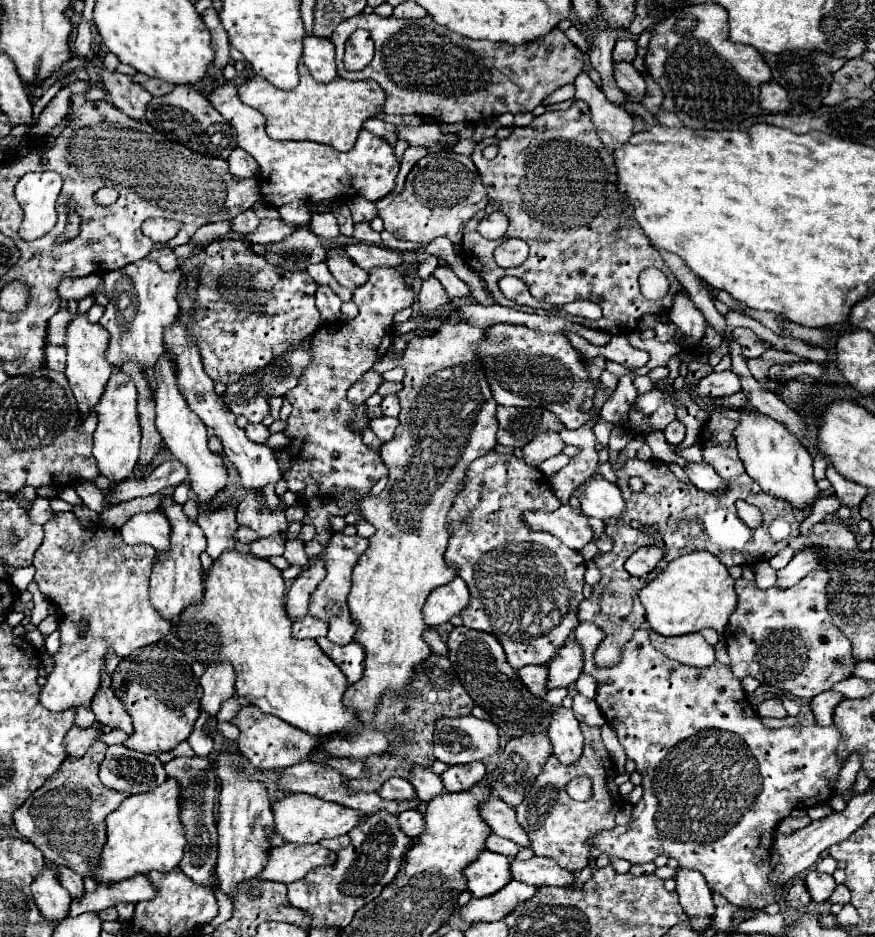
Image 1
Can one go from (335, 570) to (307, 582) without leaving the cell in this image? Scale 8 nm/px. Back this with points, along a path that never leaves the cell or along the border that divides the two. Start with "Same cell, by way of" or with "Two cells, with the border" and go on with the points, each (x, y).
Two cells, with the border (309, 614), (310, 595), (319, 587), (322, 579), (326, 576), (326, 568), (323, 564), (318, 563), (316, 566), (310, 567)

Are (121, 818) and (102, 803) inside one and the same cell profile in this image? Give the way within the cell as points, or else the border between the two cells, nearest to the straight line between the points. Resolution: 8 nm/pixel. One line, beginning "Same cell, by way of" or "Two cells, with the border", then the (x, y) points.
Two cells, with the border (90, 876), (93, 866), (97, 866), (99, 863), (102, 847), (106, 842), (106, 817), (112, 811), (118, 809), (129, 795)

